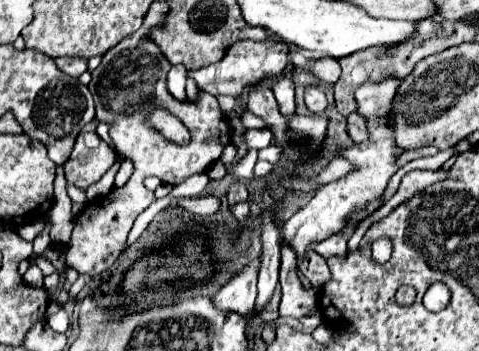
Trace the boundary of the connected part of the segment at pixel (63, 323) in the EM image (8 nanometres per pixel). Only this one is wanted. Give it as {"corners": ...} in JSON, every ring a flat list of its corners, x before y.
{"corners":[[61,309,58,312,58,317,53,316,50,318,50,326,53,328,58,328,59,333,65,333,70,325,70,320,68,314]]}

